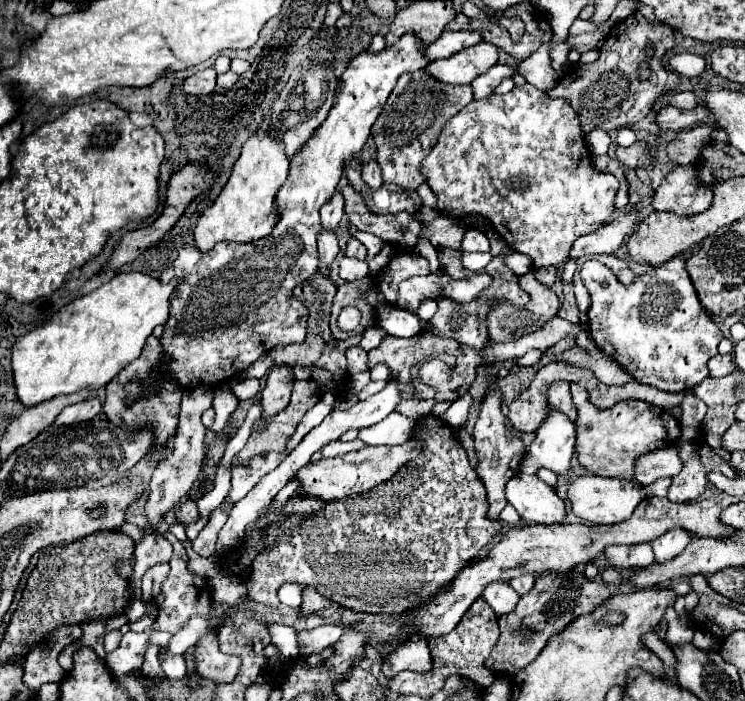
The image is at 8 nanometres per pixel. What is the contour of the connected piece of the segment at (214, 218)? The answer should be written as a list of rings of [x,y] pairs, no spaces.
[[[254,132],[242,146],[242,154],[236,160],[226,186],[214,204],[198,218],[194,228],[196,246],[206,252],[222,240],[246,244],[268,236],[270,230],[274,230],[274,222],[278,222],[276,194],[288,178],[288,168],[290,158],[286,156],[282,142],[268,132]]]

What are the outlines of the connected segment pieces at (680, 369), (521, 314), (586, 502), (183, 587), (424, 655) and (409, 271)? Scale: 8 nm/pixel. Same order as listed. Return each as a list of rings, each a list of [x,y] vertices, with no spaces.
[[[682,256],[654,268],[654,274],[650,276],[656,282],[638,282],[636,278],[632,284],[622,284],[608,266],[596,260],[588,260],[582,266],[580,276],[592,298],[588,310],[592,340],[636,382],[650,384],[660,390],[692,390],[708,376],[706,362],[718,354],[722,332],[710,314],[702,310]]]
[[[524,274],[520,278],[520,284],[522,288],[530,294],[530,302],[522,308],[516,308],[516,306],[510,306],[510,304],[494,304],[494,308],[490,310],[490,316],[488,316],[488,330],[490,330],[490,338],[494,342],[510,342],[510,340],[518,340],[530,332],[536,332],[538,328],[542,328],[546,322],[550,322],[554,316],[558,316],[558,310],[560,310],[560,300],[558,296],[548,288],[544,286],[542,282],[538,282],[534,278],[534,274]]]
[[[580,476],[568,486],[568,498],[572,502],[572,512],[590,524],[618,524],[630,518],[634,508],[644,500],[646,492],[636,480],[614,480],[602,476]]]
[[[164,532],[162,534],[166,540],[170,540],[170,544],[174,546],[174,554],[172,554],[172,560],[170,560],[170,576],[162,588],[162,594],[164,594],[164,602],[160,606],[160,614],[158,618],[154,620],[154,630],[166,630],[170,634],[176,634],[178,630],[182,630],[184,626],[184,618],[190,618],[190,616],[206,616],[210,614],[210,606],[212,606],[212,596],[210,596],[210,590],[208,590],[208,582],[206,578],[198,576],[198,574],[192,574],[188,570],[188,554],[186,554],[186,548],[180,540],[176,540],[172,534]]]
[[[412,634],[406,642],[400,642],[382,660],[382,672],[392,678],[400,670],[426,672],[432,668],[432,656],[426,640],[420,634]]]
[[[394,254],[388,266],[380,272],[378,290],[382,292],[384,300],[394,304],[398,298],[398,284],[410,276],[426,276],[430,274],[428,260],[418,254]]]

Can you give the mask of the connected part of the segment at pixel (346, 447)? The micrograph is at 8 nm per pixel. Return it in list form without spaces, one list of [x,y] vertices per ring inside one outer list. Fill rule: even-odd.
[[[334,440],[334,442],[328,442],[328,446],[322,448],[322,454],[324,456],[338,456],[338,454],[344,454],[344,452],[354,452],[354,450],[360,450],[364,448],[364,442],[362,440],[352,440],[352,442],[342,442],[342,440]]]

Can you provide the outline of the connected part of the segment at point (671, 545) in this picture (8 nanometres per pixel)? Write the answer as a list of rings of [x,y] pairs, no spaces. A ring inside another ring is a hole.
[[[672,528],[672,530],[668,530],[664,536],[660,536],[660,538],[656,538],[656,540],[652,542],[656,562],[662,564],[662,562],[666,562],[666,560],[678,556],[678,554],[686,548],[688,542],[690,542],[690,534],[688,534],[686,530],[682,530],[682,528]]]

